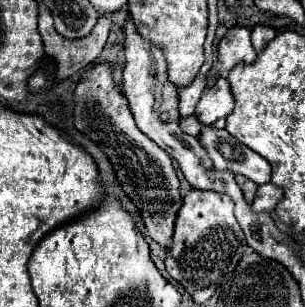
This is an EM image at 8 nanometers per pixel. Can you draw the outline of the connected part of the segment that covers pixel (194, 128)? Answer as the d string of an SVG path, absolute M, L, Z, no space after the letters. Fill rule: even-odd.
M189 116L189 118L183 118L183 120L181 120L181 128L183 128L183 132L199 138L199 134L201 134L201 130L203 130L203 124L201 124L195 116Z

